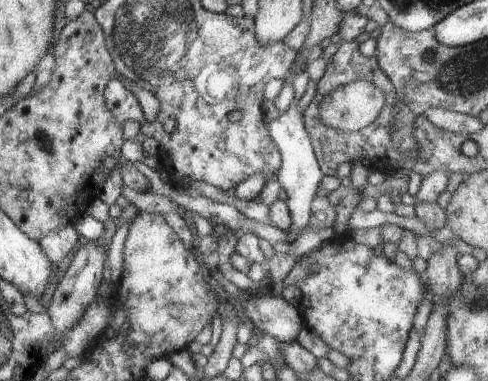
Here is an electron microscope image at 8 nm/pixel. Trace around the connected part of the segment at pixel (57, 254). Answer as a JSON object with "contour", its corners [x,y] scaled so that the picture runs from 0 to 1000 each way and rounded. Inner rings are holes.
{"contour":[[[145,588],[119,596],[113,606],[86,619],[80,643],[102,690],[111,701],[121,701],[133,677],[143,677],[143,661],[160,630],[164,630],[160,609]]]}

